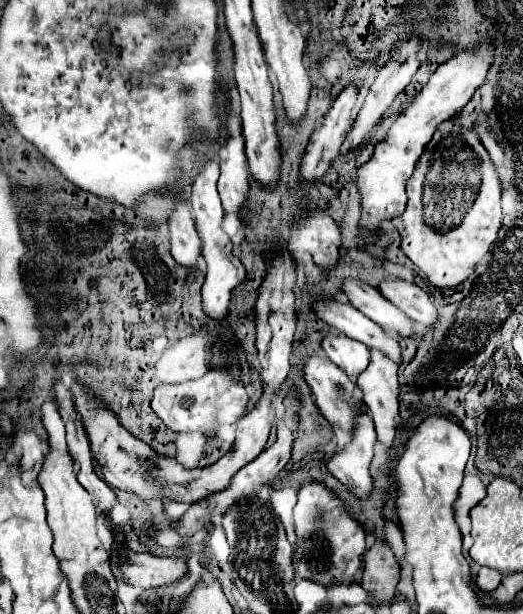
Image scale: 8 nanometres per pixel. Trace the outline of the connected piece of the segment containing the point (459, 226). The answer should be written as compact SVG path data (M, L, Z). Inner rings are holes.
M457 129L457 133L445 133L433 137L425 153L415 165L415 173L407 183L407 209L405 215L393 219L393 227L401 235L401 247L405 255L427 275L429 283L435 287L455 289L469 275L473 275L475 265L489 253L501 229L501 185L495 169L489 163L489 153L481 141L473 135L473 129ZM459 151L469 151L475 157L455 157Z

